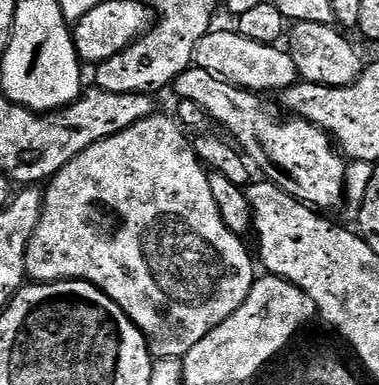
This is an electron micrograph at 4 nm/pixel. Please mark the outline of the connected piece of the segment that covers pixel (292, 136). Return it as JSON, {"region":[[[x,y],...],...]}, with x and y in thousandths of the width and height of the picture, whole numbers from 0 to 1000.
{"region":[[[517,169],[467,197],[456,216],[459,234],[464,257],[525,270],[557,317],[562,312],[599,327],[617,366],[654,403],[694,397],[697,416],[726,449],[718,452],[723,473],[786,525],[807,525],[844,551],[873,551],[863,545],[908,522],[918,423],[873,351],[847,330],[776,301],[760,304],[755,317],[734,273],[726,278],[694,265],[699,255],[691,242],[641,231]]]}

